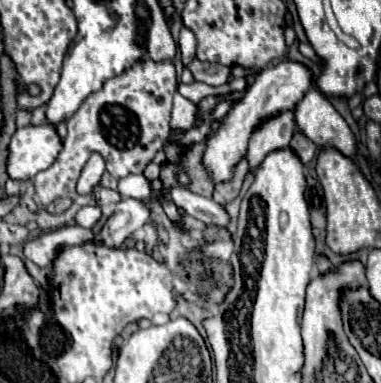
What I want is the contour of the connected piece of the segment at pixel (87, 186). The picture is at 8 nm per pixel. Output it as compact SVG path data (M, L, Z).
M91 155L81 171L79 181L77 181L77 193L91 195L93 189L99 185L103 173L105 173L105 161L101 159L101 155Z

